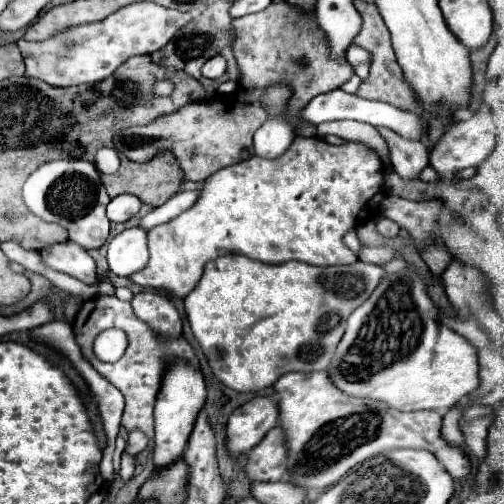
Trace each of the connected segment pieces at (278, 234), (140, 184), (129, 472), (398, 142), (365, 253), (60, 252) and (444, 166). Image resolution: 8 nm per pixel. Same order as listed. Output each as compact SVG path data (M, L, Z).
M296 137L290 149L276 159L250 157L236 165L224 167L206 179L200 199L176 219L150 229L148 247L150 263L132 275L132 281L142 287L164 287L174 297L186 297L202 277L206 261L220 253L246 255L262 263L286 263L292 259L310 265L348 265L358 257L344 245L344 235L354 229L364 211L364 221L380 213L380 203L386 197L382 161L362 143L328 145L318 137Z
M172 153L158 155L158 169L140 169L140 165L120 165L118 173L104 175L102 183L110 197L132 193L150 207L164 205L182 191L182 169Z
M123 451L121 456L120 477L126 482L132 478L135 472L135 459Z
M381 127L378 131L388 144L392 169L400 177L416 179L418 173L428 165L429 150L426 145L420 141L404 141L386 127Z
M362 245L359 252L359 259L363 262L382 267L394 257L394 251L387 247L368 247Z
M72 241L52 245L46 251L42 251L40 255L42 255L42 263L48 269L66 273L70 277L76 277L76 279L88 283L88 285L98 283L94 259L88 255L86 249L82 249L80 245L76 245Z
M480 107L470 119L458 121L458 125L450 125L446 135L438 141L438 145L430 153L430 165L438 171L440 181L458 181L458 171L466 167L478 167L496 145L496 125L492 121L492 113L486 107Z

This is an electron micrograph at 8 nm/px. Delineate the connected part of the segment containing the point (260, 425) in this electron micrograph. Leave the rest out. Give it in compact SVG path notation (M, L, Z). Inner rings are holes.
M274 397L250 399L228 419L228 451L232 455L250 451L274 425L278 425L278 405Z

